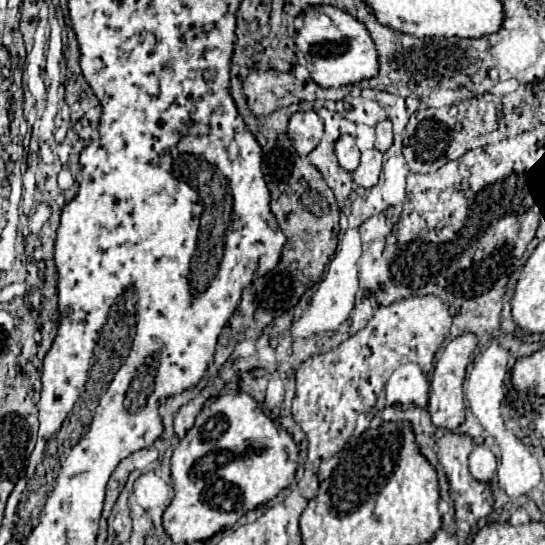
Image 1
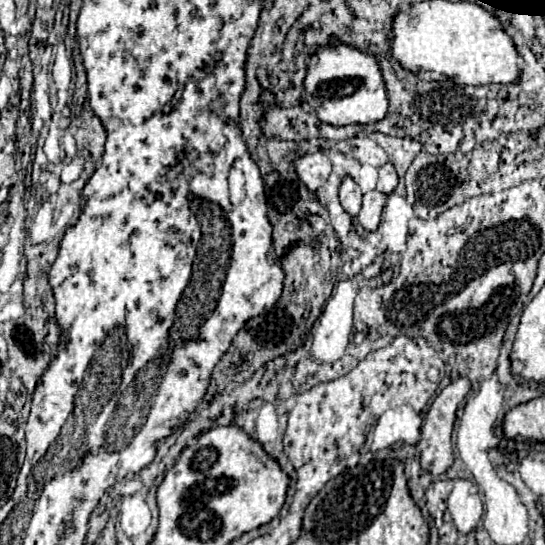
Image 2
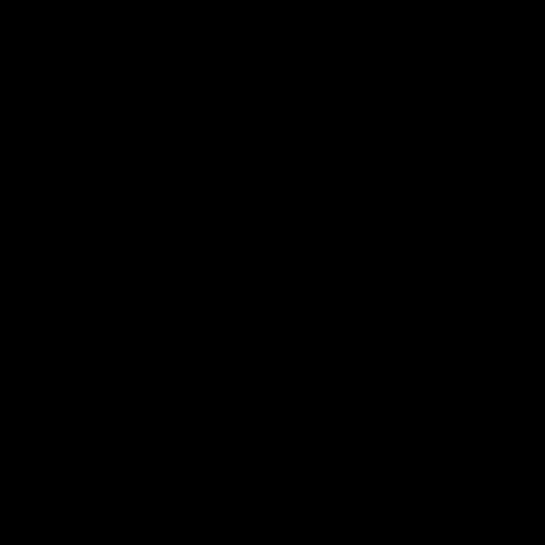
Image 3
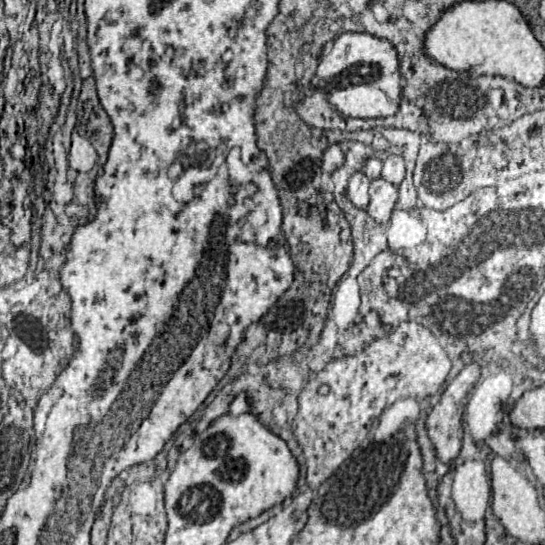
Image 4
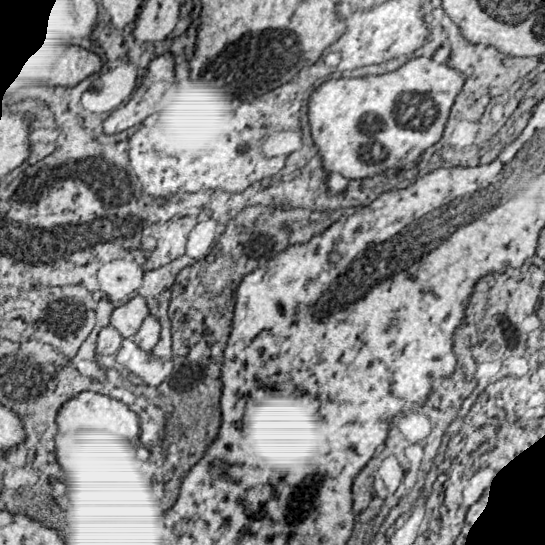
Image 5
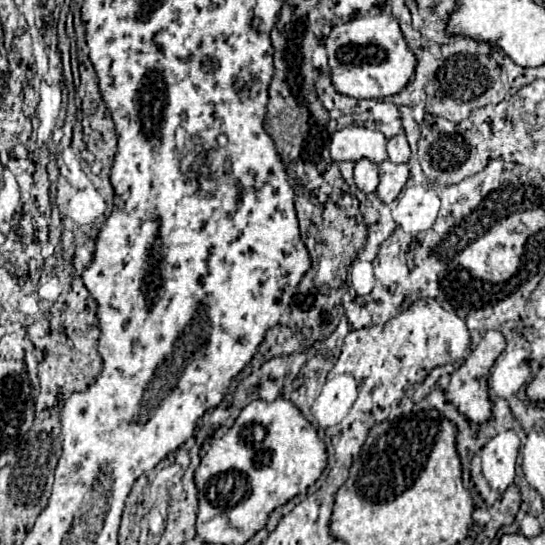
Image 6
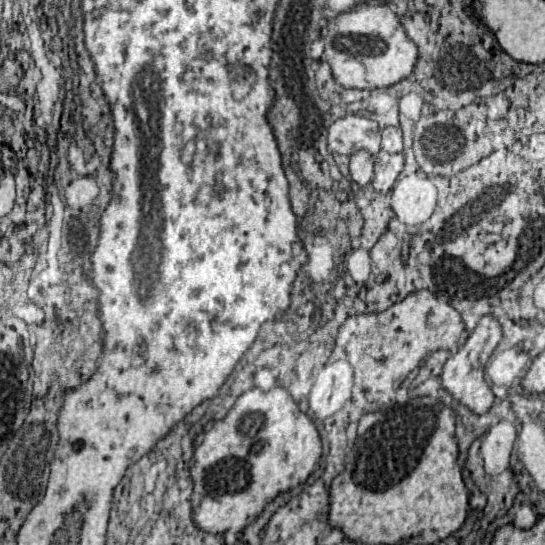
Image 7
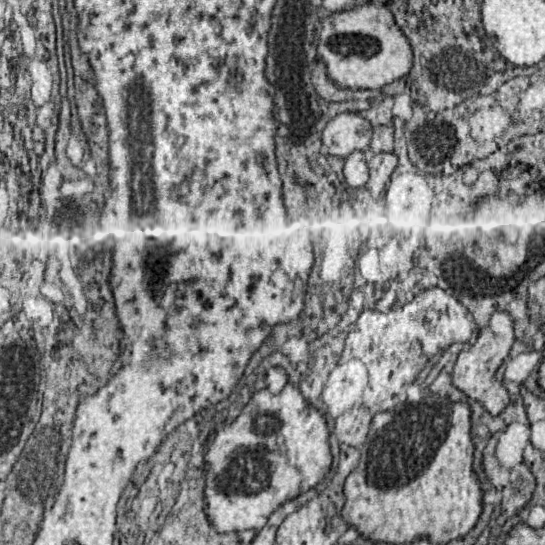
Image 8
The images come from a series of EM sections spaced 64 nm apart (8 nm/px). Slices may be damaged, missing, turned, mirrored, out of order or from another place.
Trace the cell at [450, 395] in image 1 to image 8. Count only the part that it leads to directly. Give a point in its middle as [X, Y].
[475, 372]

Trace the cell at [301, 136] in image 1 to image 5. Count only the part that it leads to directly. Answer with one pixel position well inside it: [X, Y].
[137, 360]

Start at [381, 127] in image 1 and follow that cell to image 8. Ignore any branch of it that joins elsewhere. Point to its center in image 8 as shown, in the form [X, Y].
[383, 142]

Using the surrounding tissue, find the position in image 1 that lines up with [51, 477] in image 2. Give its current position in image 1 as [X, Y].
[67, 453]

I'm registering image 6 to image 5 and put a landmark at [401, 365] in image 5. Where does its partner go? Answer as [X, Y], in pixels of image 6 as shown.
[123, 257]

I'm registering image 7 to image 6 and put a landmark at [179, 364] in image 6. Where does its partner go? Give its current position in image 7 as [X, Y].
[171, 353]

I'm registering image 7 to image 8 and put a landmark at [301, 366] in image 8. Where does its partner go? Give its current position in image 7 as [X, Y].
[292, 366]

